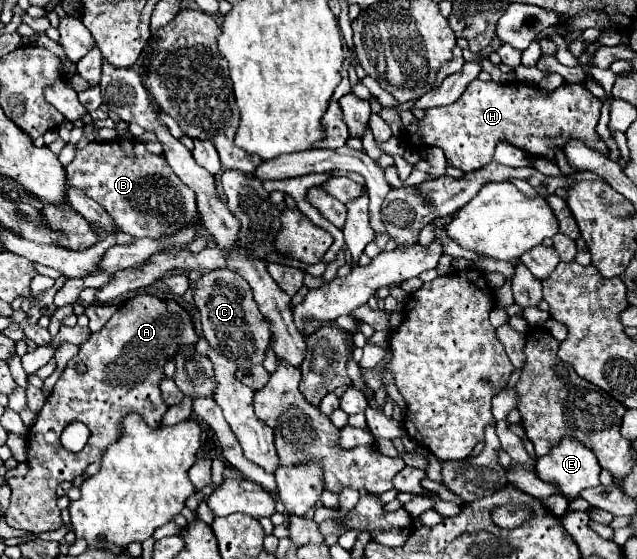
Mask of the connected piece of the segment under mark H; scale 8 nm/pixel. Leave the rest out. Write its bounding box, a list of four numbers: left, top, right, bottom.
[404,80,608,172]

